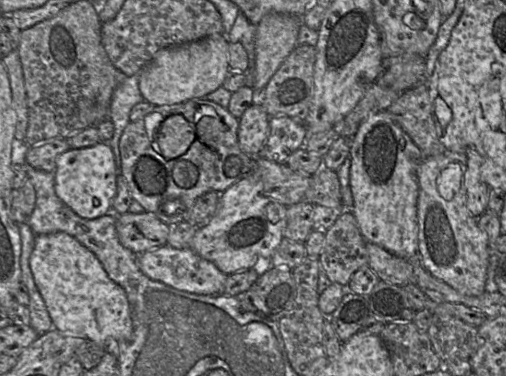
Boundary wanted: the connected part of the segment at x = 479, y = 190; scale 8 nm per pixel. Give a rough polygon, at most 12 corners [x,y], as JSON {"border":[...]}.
{"border":[[474,148],[465,155],[467,208],[478,219],[488,209],[490,188],[480,178]]}

